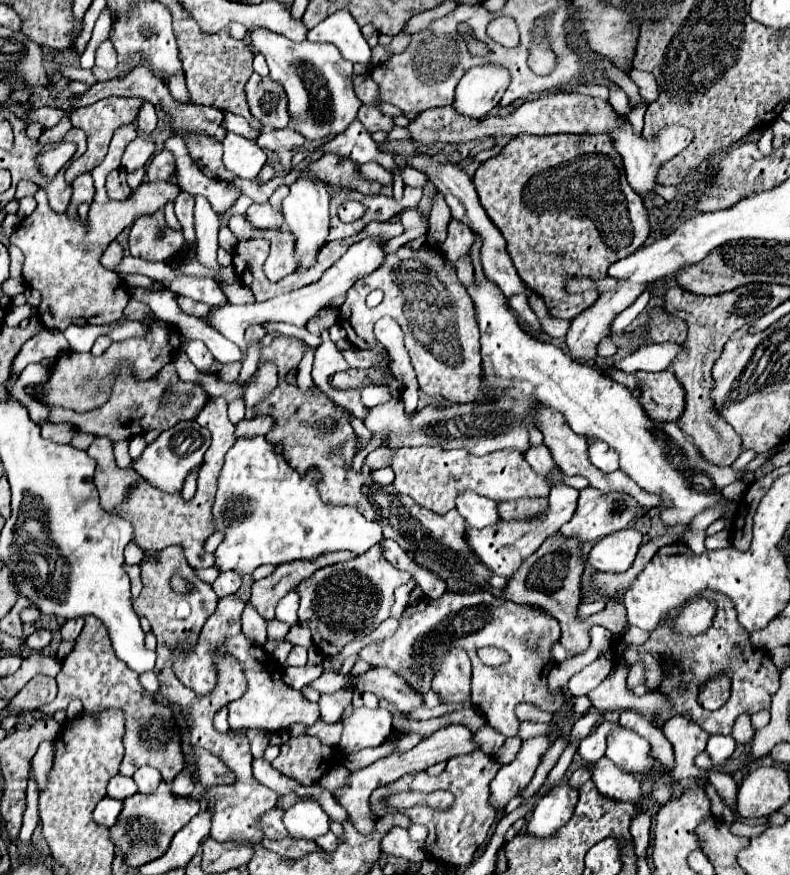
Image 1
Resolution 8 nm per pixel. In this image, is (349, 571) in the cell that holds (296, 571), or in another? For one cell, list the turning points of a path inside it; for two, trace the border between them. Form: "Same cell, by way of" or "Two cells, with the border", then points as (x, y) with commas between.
Two cells, with the border (296, 588), (302, 581), (310, 578), (317, 570), (342, 561), (352, 560), (358, 555)

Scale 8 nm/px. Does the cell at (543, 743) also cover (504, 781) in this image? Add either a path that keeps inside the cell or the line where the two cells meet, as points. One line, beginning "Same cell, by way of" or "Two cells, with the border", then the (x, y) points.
Same cell, by way of (504, 778)

